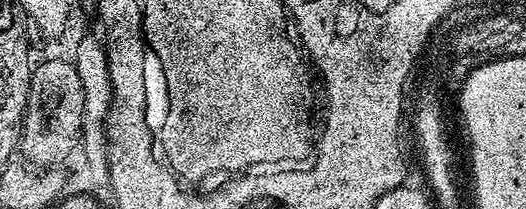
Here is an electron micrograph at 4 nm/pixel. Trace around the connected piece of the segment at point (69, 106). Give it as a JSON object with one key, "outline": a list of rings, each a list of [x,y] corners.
{"outline":[[[71,59],[44,60],[32,69],[30,78],[30,94],[28,105],[24,111],[24,127],[20,130],[19,151],[24,152],[23,159],[33,166],[56,166],[59,160],[64,160],[72,151],[77,151],[84,130],[84,111],[86,97],[82,95],[82,78],[78,78],[78,70]]]}

